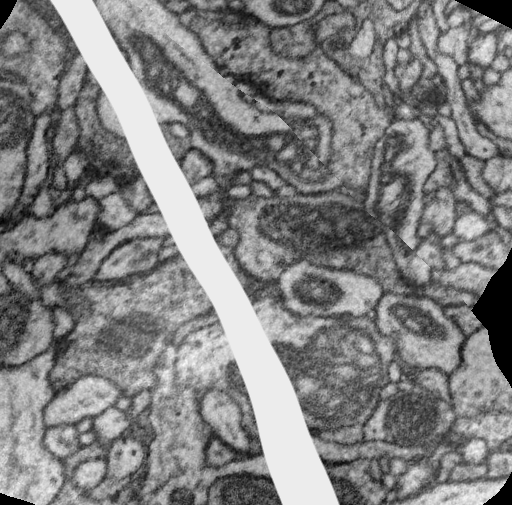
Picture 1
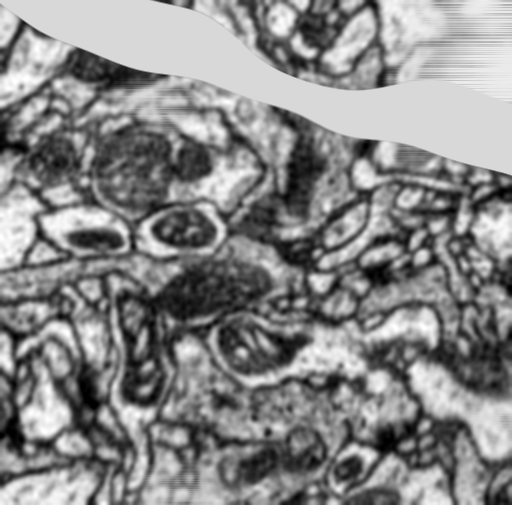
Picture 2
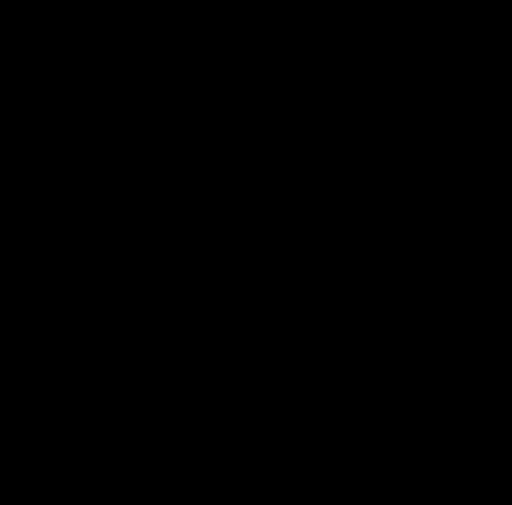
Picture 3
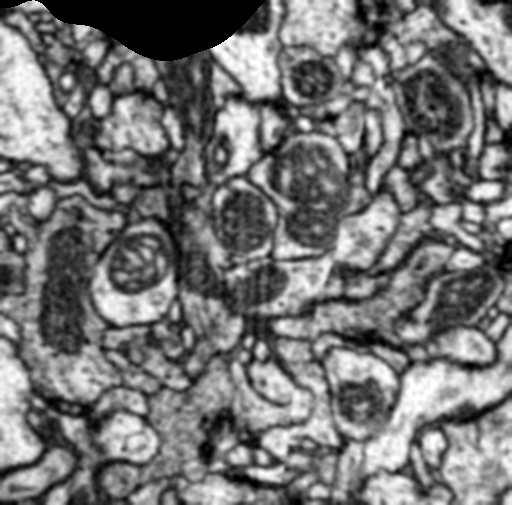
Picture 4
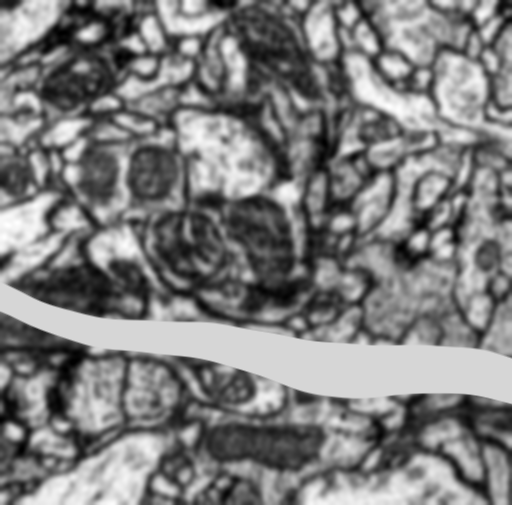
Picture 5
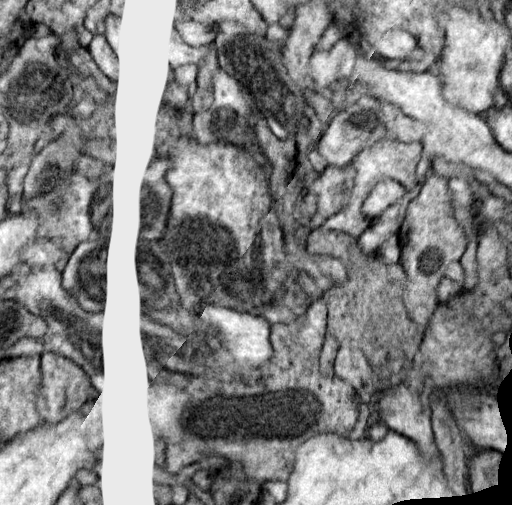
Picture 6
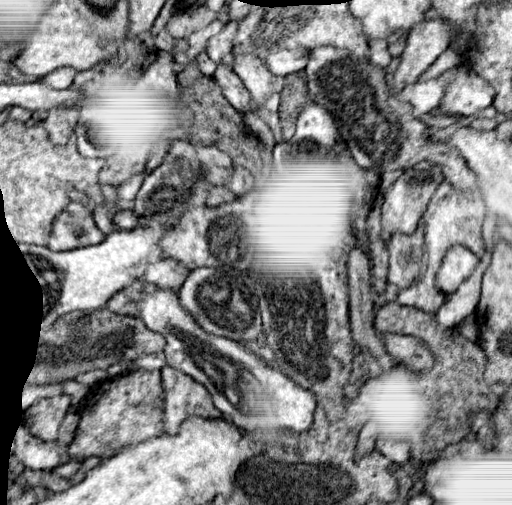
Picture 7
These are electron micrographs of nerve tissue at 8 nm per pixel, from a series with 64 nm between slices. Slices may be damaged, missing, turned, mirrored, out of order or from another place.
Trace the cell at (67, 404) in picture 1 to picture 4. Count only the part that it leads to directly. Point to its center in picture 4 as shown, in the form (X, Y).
(465, 348)

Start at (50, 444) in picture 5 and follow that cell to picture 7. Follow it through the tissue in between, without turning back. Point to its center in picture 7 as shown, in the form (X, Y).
(34, 455)

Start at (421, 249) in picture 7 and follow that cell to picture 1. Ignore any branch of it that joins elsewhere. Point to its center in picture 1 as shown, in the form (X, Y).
(137, 255)

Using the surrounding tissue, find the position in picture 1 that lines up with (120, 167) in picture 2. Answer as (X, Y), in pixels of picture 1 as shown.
(350, 381)

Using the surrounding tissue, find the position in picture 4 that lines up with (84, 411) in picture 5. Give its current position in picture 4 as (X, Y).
(113, 117)

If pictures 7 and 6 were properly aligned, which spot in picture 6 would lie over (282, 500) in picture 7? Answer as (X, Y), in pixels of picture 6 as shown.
(250, 434)

